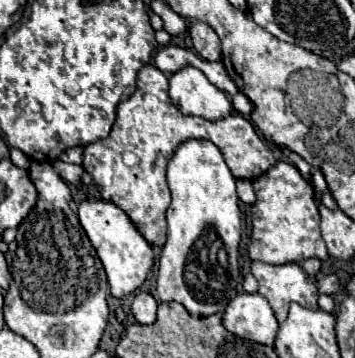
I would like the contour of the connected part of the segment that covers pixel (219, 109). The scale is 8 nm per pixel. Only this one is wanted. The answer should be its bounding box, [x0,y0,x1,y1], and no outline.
[170,67,232,121]

